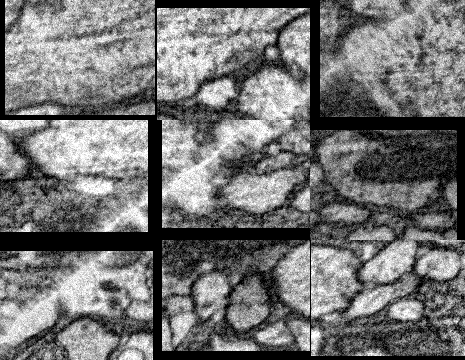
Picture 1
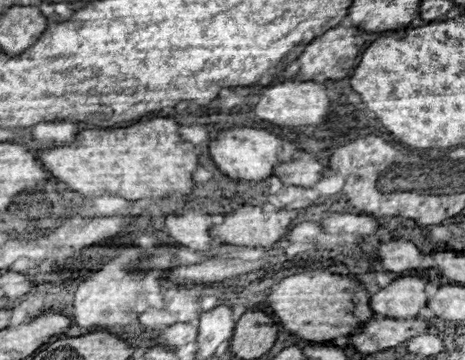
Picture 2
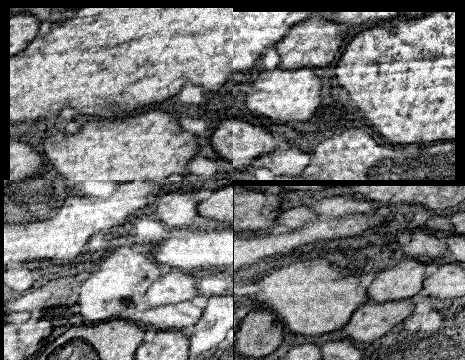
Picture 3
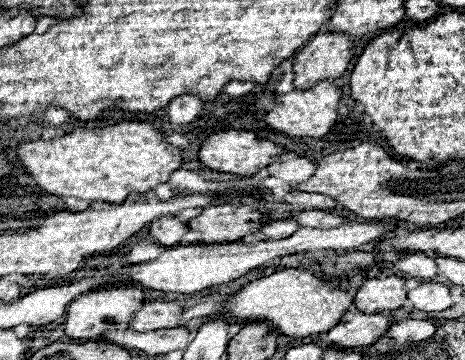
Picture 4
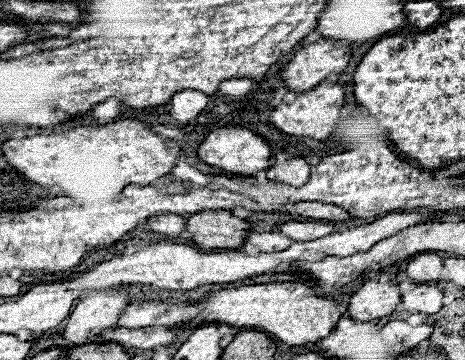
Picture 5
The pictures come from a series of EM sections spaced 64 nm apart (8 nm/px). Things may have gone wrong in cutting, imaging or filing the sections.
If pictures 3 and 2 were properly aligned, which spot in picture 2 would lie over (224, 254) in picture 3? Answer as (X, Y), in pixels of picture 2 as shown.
(221, 275)

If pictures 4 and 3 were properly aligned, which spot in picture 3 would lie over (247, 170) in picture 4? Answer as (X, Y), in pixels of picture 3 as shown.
(233, 160)

